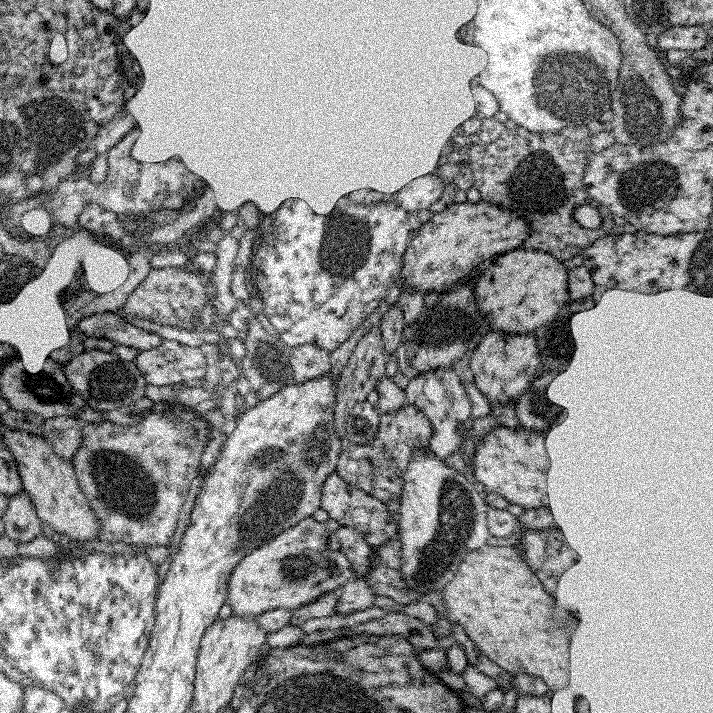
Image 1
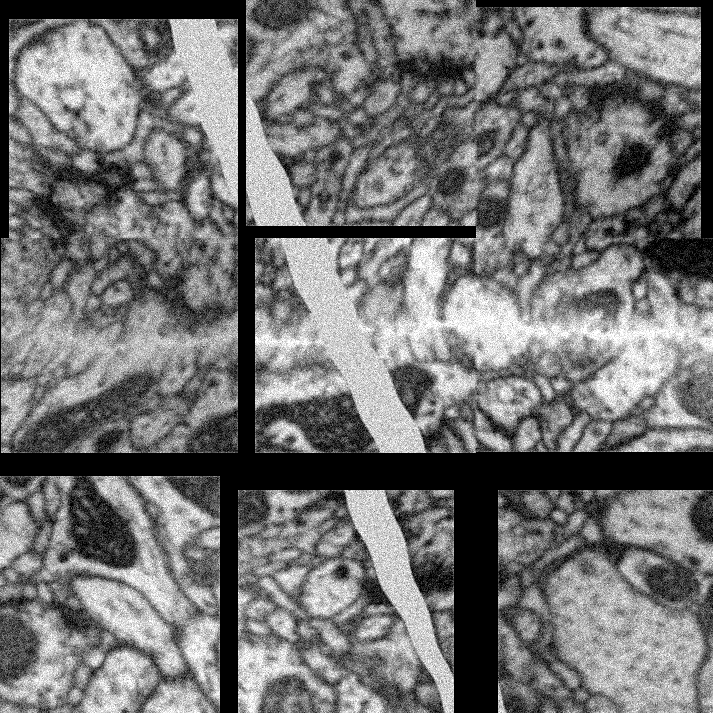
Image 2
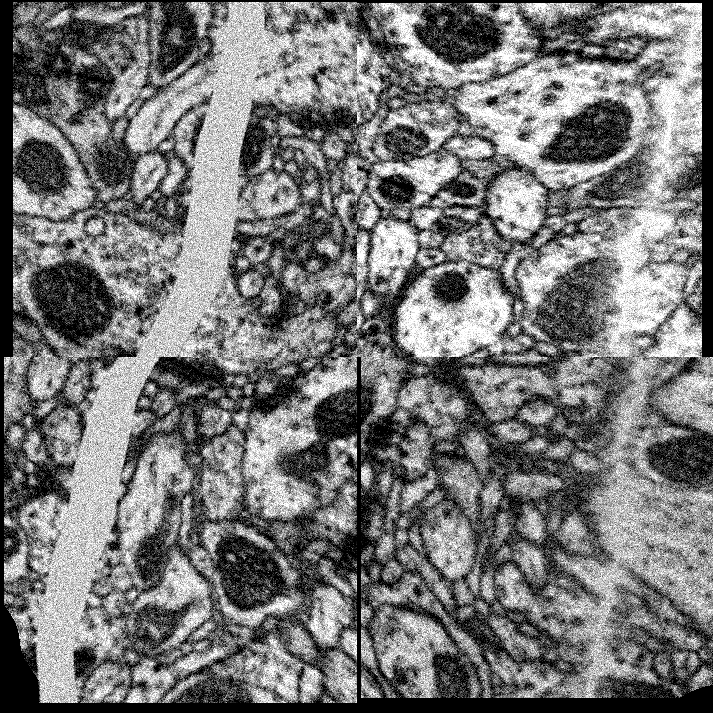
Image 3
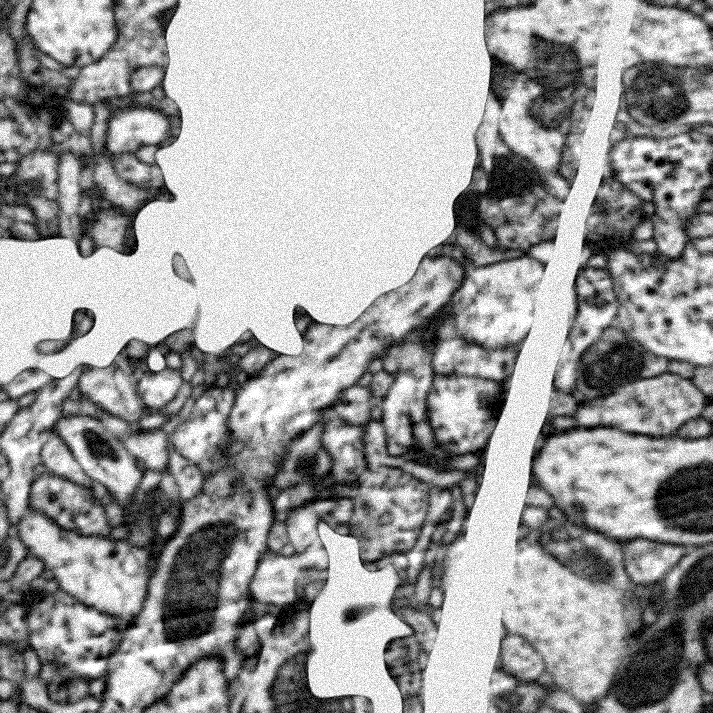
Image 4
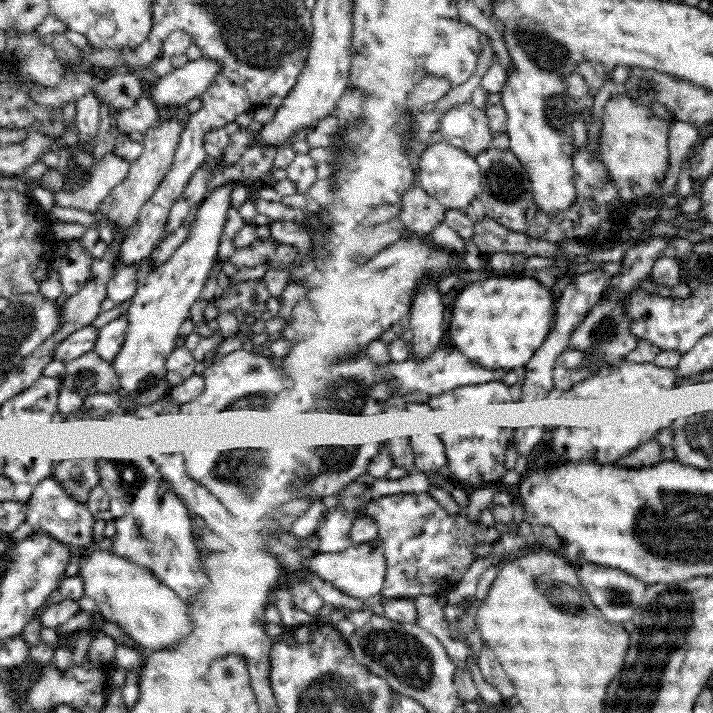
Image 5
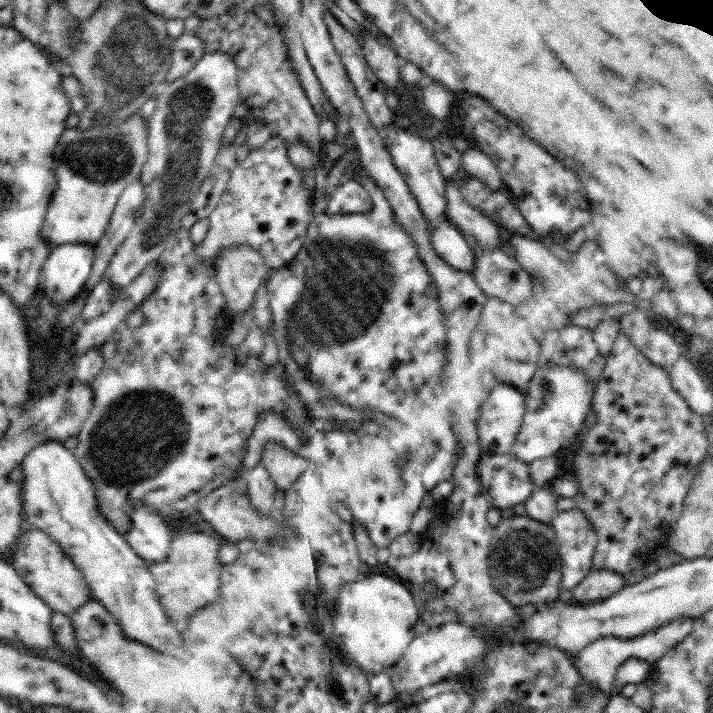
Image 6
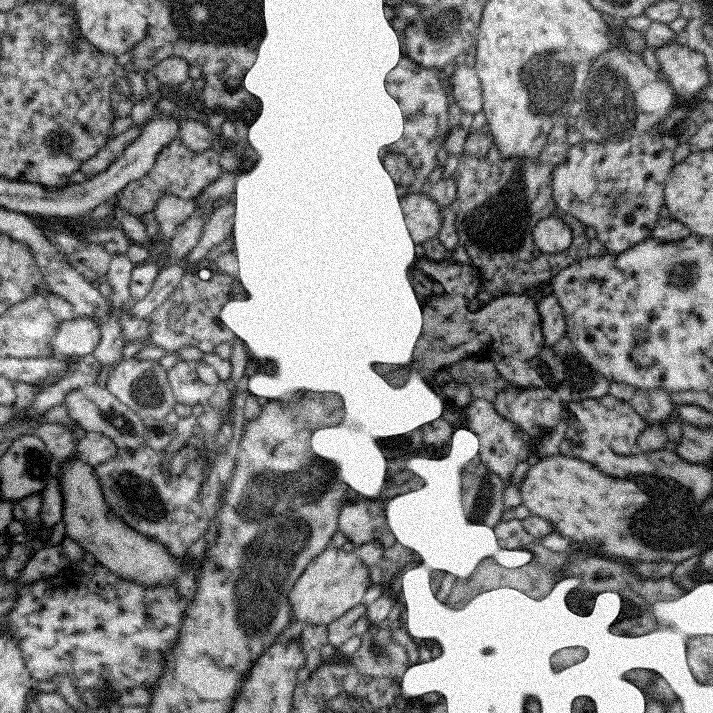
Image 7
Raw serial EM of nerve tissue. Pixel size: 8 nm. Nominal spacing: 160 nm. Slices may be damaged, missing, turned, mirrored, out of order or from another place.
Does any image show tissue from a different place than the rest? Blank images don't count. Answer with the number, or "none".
6

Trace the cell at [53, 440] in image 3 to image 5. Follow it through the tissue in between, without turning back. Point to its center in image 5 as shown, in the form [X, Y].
[86, 374]

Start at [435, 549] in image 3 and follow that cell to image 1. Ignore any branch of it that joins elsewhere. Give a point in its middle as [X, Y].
[291, 569]

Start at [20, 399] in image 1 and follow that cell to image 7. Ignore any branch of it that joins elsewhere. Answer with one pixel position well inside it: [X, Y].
[96, 408]

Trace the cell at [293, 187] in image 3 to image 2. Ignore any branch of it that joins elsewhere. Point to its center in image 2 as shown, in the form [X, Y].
[283, 138]

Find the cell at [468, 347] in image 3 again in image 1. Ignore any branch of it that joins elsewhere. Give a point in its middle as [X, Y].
[525, 288]

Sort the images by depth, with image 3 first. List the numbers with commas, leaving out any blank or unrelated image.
3, 2, 5, 4, 7, 1

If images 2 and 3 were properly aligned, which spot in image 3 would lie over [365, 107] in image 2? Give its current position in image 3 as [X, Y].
[289, 163]

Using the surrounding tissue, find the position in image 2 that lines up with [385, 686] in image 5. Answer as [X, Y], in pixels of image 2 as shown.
[344, 695]

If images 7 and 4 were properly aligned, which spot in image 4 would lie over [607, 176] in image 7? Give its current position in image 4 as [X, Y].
[656, 160]

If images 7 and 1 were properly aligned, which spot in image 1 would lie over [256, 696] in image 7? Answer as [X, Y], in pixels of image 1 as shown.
[205, 673]

